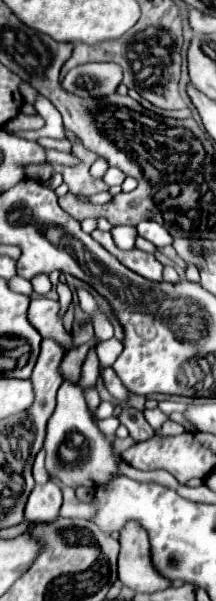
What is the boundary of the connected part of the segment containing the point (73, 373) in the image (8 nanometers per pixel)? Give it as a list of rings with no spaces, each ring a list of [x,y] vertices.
[[[94,336],[86,344],[80,345],[80,347],[74,349],[74,351],[68,351],[68,353],[64,355],[64,361],[62,361],[62,367],[60,367],[64,381],[66,381],[66,379],[72,379],[74,383],[78,383],[82,361],[84,361],[84,357],[86,357],[86,353],[88,353],[89,349],[96,346],[98,343],[98,339]]]

